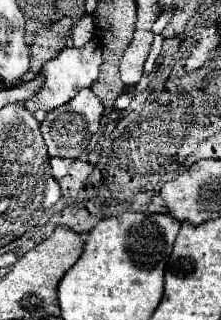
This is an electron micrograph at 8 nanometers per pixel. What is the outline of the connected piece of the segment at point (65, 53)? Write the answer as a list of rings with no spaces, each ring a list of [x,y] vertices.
[[[96,40],[88,42],[84,48],[64,48],[56,58],[42,64],[38,74],[44,76],[44,84],[38,90],[38,94],[34,94],[34,98],[28,98],[24,102],[26,110],[30,110],[30,114],[36,114],[38,110],[50,112],[50,110],[70,102],[78,94],[78,90],[90,88],[96,82],[98,72],[100,72],[100,64],[102,64],[102,50]]]

